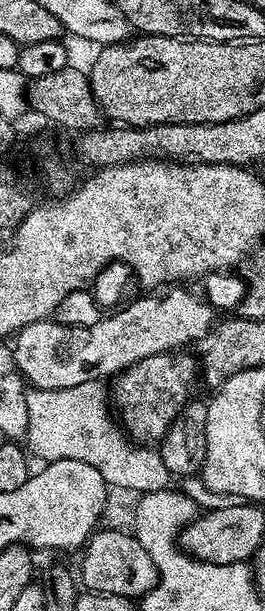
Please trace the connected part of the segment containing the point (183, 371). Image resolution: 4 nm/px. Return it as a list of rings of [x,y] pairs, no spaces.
[[[184,352],[146,356],[115,375],[111,383],[113,386],[110,386],[110,394],[115,405],[117,402],[120,408],[119,421],[137,443],[159,443],[172,421],[180,414],[180,410],[190,401],[191,394],[188,393],[192,390],[195,374],[197,377],[198,364],[193,357],[191,359],[182,353]]]

